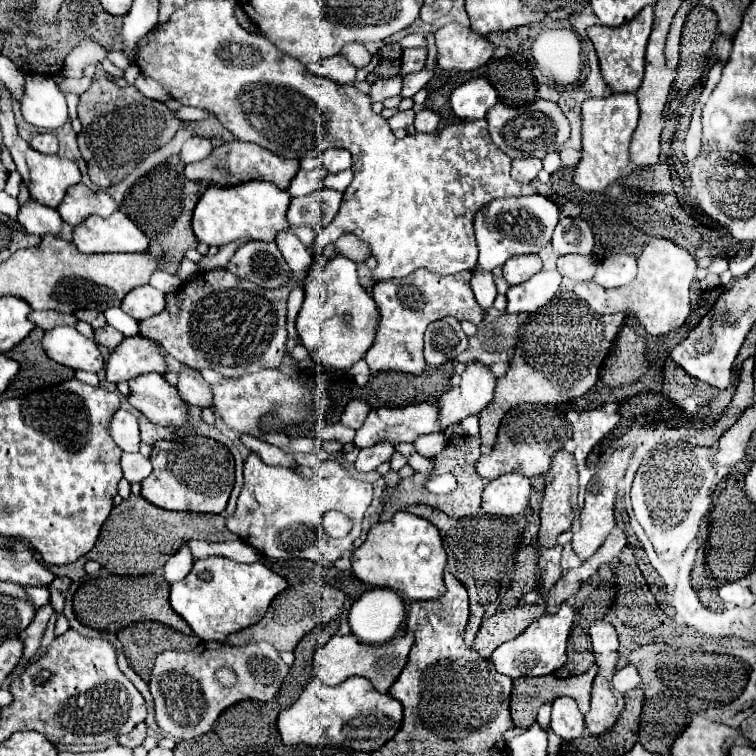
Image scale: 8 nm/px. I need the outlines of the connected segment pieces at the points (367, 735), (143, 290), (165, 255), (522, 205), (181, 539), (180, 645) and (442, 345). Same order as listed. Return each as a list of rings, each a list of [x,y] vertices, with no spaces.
[[[350,678],[348,682],[340,686],[326,686],[320,680],[312,680],[300,698],[278,716],[278,732],[282,736],[282,742],[286,746],[342,746],[346,750],[354,752],[374,752],[376,748],[384,746],[400,728],[402,722],[402,704],[394,700],[390,694],[380,694],[372,688],[372,684],[366,678]]]
[[[138,286],[122,300],[122,310],[134,320],[146,320],[164,310],[164,294],[152,286]]]
[[[158,152],[148,156],[128,178],[118,186],[108,188],[108,194],[116,200],[118,210],[122,210],[134,224],[148,236],[150,248],[148,254],[158,262],[158,270],[174,274],[180,268],[180,262],[186,250],[198,246],[198,240],[192,232],[192,212],[200,196],[206,192],[206,184],[190,184],[184,180],[184,166],[180,158],[174,156],[166,164],[154,164]]]
[[[540,194],[522,196],[522,198],[498,198],[484,206],[474,220],[476,240],[478,240],[478,266],[482,270],[494,270],[504,266],[508,258],[522,254],[538,254],[544,246],[550,244],[554,228],[558,224],[558,206]]]
[[[130,494],[128,500],[124,500],[120,506],[114,506],[112,514],[108,516],[100,540],[76,564],[68,566],[52,566],[54,576],[68,576],[72,580],[80,580],[86,576],[84,564],[88,560],[96,560],[102,568],[110,570],[112,574],[124,574],[124,576],[140,576],[140,574],[152,574],[154,570],[160,570],[166,560],[180,550],[180,546],[188,540],[206,540],[206,542],[226,542],[226,540],[238,540],[236,534],[232,534],[226,528],[226,518],[216,514],[194,514],[194,512],[170,512],[162,510],[158,506],[152,506],[142,496]]]
[[[136,622],[118,632],[130,668],[144,680],[150,680],[154,660],[164,650],[188,652],[200,644],[196,636],[184,636],[158,622]]]
[[[442,318],[426,328],[424,358],[428,366],[442,366],[468,348],[468,336],[456,318]]]

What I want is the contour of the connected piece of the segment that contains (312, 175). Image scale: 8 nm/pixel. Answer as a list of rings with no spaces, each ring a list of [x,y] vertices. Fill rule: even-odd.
[[[320,166],[320,168],[316,168],[316,170],[310,170],[310,172],[300,168],[298,174],[294,176],[290,188],[288,188],[290,196],[308,196],[308,194],[312,194],[312,192],[318,192],[318,190],[322,188],[322,180],[324,180],[326,174],[328,174],[328,172],[326,172],[324,166]]]

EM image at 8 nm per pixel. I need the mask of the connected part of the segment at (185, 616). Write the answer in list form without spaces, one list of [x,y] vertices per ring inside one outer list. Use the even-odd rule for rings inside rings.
[[[210,556],[196,560],[190,574],[182,582],[172,584],[170,606],[200,640],[224,642],[228,634],[244,630],[256,624],[256,620],[264,618],[274,596],[286,586],[286,580],[266,568],[262,562],[238,564],[230,558]]]

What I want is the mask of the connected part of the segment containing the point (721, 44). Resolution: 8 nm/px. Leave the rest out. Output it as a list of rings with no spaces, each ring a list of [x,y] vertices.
[[[718,36],[718,40],[716,40],[716,50],[718,50],[718,62],[726,62],[726,58],[730,56],[730,50],[732,50],[730,38]]]

